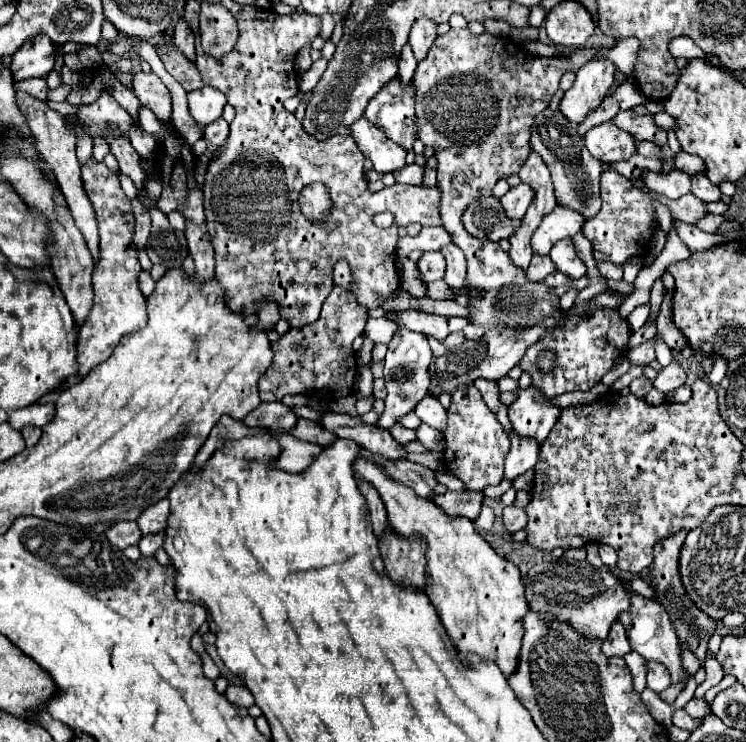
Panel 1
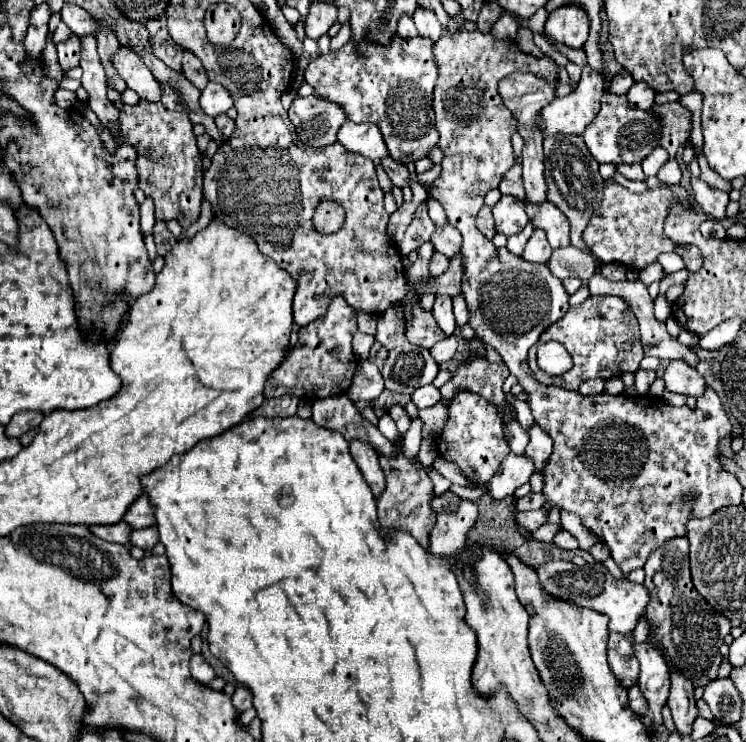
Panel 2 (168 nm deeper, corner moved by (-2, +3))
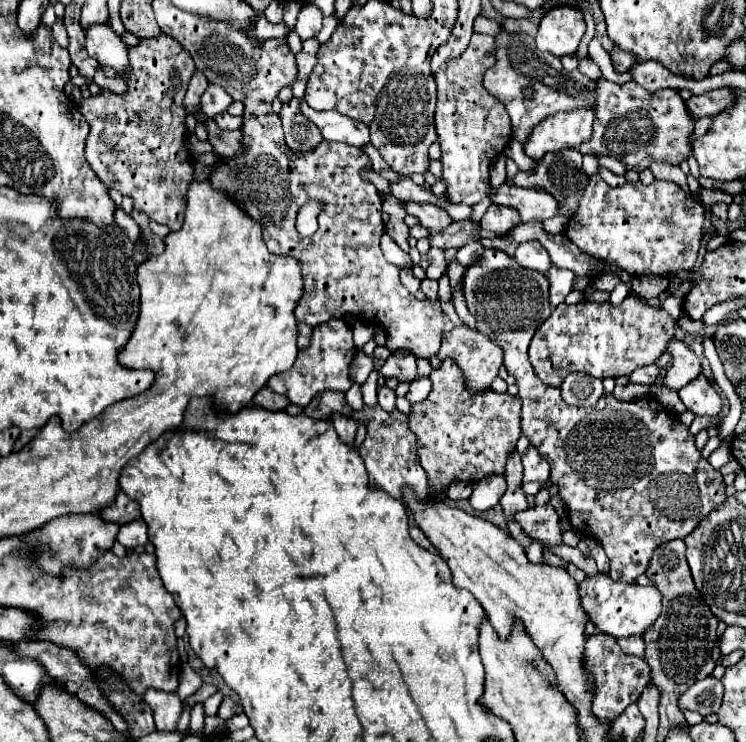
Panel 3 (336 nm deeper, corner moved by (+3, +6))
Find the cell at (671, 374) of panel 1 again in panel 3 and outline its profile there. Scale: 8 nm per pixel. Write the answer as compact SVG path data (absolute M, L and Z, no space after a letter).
M698 377L696 381L688 383L680 391L682 403L698 417L698 415L708 415L708 417L718 417L722 411L722 401L716 389L710 385L706 377Z

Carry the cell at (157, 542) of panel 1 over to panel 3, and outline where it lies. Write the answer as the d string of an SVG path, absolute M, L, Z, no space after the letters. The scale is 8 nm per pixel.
M136 519L136 521L130 521L130 523L122 525L120 531L118 531L116 541L120 545L124 545L126 549L134 549L134 547L140 547L140 545L146 545L148 543L146 523L142 519Z

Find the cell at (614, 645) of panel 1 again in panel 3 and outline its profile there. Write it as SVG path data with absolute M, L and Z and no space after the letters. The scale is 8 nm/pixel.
M596 633L586 641L584 649L584 665L588 665L588 673L594 677L594 699L592 713L596 713L598 721L612 723L630 703L636 703L642 689L650 683L650 667L642 657L626 655L614 637L604 633Z

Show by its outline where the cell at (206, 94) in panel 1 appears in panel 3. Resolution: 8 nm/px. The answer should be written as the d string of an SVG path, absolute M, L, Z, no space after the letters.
M208 85L202 95L202 113L206 117L216 117L218 113L224 113L232 101L234 99L220 85Z

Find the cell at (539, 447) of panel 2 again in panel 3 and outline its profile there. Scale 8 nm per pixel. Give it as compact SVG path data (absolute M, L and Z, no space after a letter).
M530 447L526 451L526 455L522 457L522 465L524 465L524 483L528 483L528 481L546 483L548 481L550 465L548 465L548 461L544 461L544 457L534 447Z

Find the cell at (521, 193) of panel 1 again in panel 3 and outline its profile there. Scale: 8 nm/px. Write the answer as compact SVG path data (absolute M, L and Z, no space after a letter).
M490 205L486 215L482 217L482 229L494 233L494 235L508 235L512 227L520 223L520 215L512 207L502 207L502 205Z

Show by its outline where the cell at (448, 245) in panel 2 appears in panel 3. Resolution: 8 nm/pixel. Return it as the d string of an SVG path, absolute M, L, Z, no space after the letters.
M402 201L402 205L404 205L406 213L412 213L414 217L418 217L418 219L420 219L420 225L424 225L430 233L444 231L444 229L452 223L450 215L448 215L444 209L440 209L440 207L432 205L432 203Z

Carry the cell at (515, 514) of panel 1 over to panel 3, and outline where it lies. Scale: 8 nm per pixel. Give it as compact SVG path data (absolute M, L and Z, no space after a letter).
M550 505L530 507L526 511L516 513L516 523L520 523L524 533L528 533L532 539L548 547L562 545L562 525Z

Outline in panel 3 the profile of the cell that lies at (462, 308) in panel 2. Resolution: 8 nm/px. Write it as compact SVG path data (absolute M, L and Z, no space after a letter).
M450 259L450 263L448 263L448 279L450 279L452 289L460 283L462 275L464 275L464 267L456 259Z

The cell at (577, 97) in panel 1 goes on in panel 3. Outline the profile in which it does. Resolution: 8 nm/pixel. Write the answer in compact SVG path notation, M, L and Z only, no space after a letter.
M592 109L556 113L544 119L540 125L536 125L528 141L524 141L524 153L530 159L540 161L544 153L576 149L592 137L592 121L594 121Z

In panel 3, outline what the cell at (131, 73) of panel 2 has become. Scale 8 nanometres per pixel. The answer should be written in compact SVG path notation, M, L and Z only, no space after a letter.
M92 25L86 33L86 51L100 65L110 65L116 73L128 73L128 49L110 25Z

